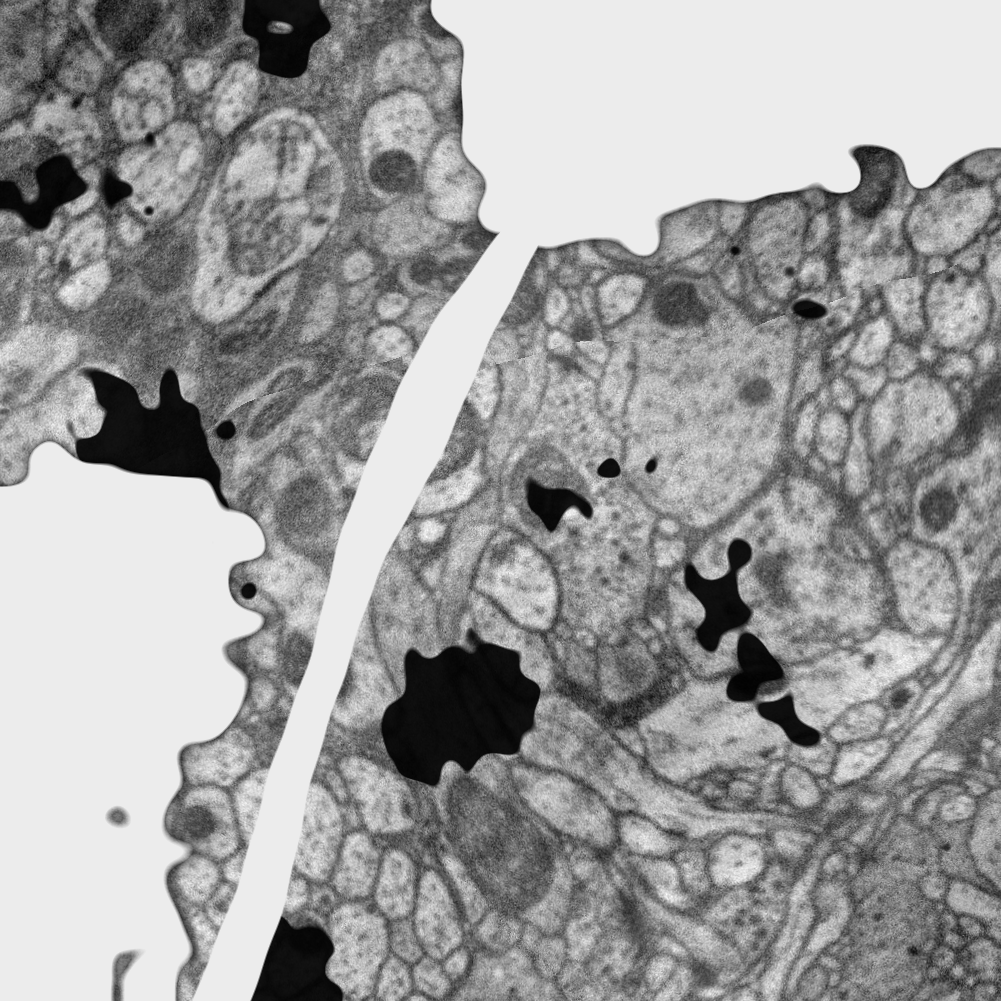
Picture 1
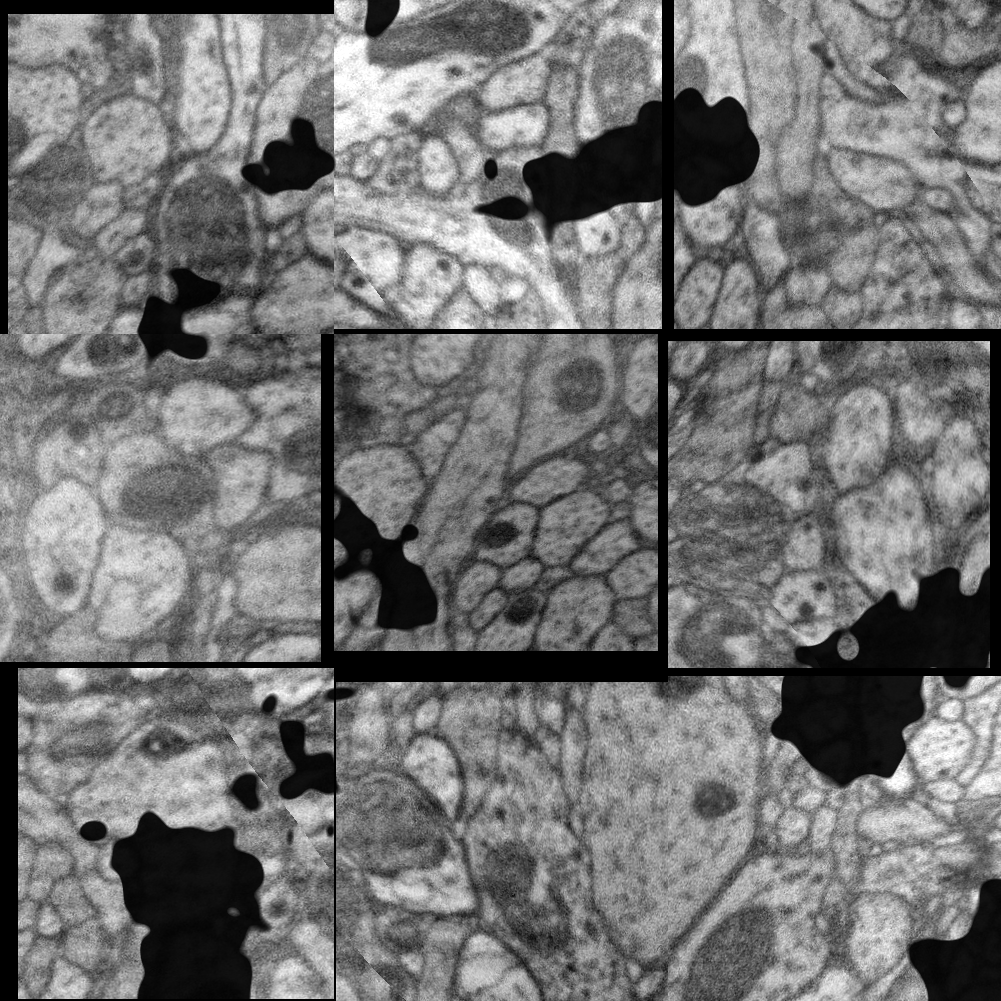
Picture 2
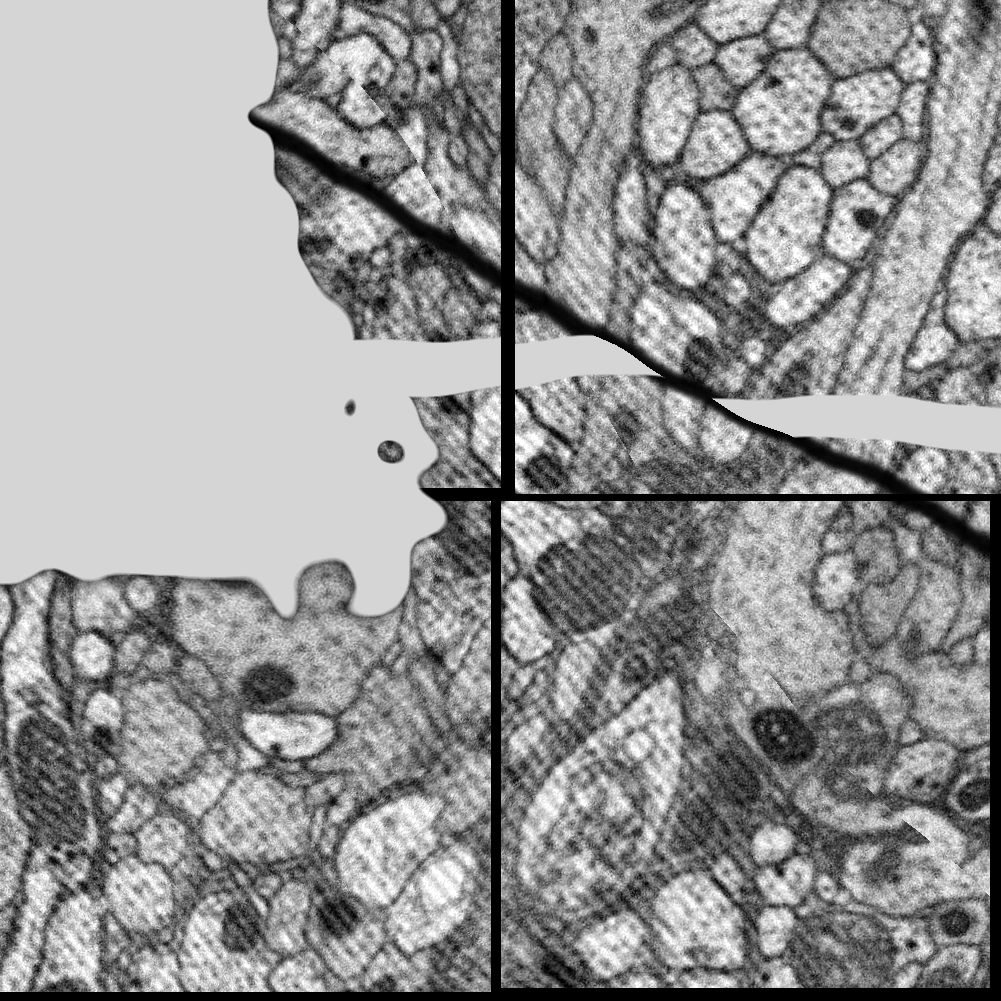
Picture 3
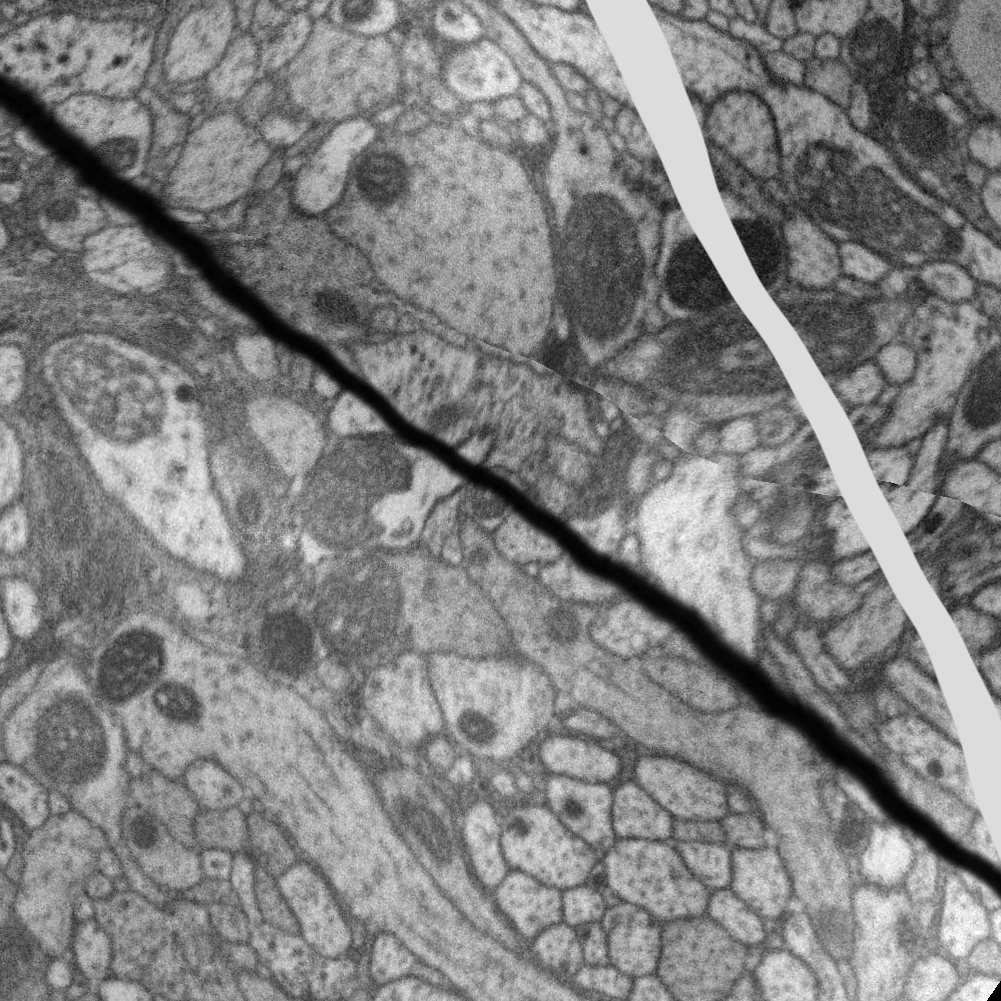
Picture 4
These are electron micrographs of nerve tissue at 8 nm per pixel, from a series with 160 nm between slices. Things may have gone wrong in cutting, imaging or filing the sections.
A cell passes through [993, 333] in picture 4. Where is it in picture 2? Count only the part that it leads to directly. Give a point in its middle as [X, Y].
[508, 224]

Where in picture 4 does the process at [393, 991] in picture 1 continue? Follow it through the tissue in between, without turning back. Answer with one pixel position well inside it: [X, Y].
[709, 861]

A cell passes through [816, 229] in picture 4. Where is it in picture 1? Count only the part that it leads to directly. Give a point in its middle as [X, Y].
[861, 725]

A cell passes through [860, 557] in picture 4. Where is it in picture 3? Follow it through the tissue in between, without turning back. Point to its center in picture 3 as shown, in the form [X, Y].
[397, 41]

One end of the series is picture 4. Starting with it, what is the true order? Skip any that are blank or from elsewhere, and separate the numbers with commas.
4, 3, 2, 1

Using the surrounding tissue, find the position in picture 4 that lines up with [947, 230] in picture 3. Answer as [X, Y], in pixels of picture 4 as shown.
[487, 997]

